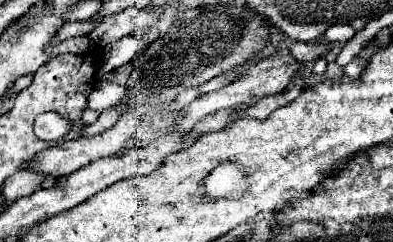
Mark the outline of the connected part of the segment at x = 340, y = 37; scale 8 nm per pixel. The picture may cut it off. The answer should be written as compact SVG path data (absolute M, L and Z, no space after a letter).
M333 25L325 31L325 39L329 43L345 43L355 35L355 29L351 25Z

